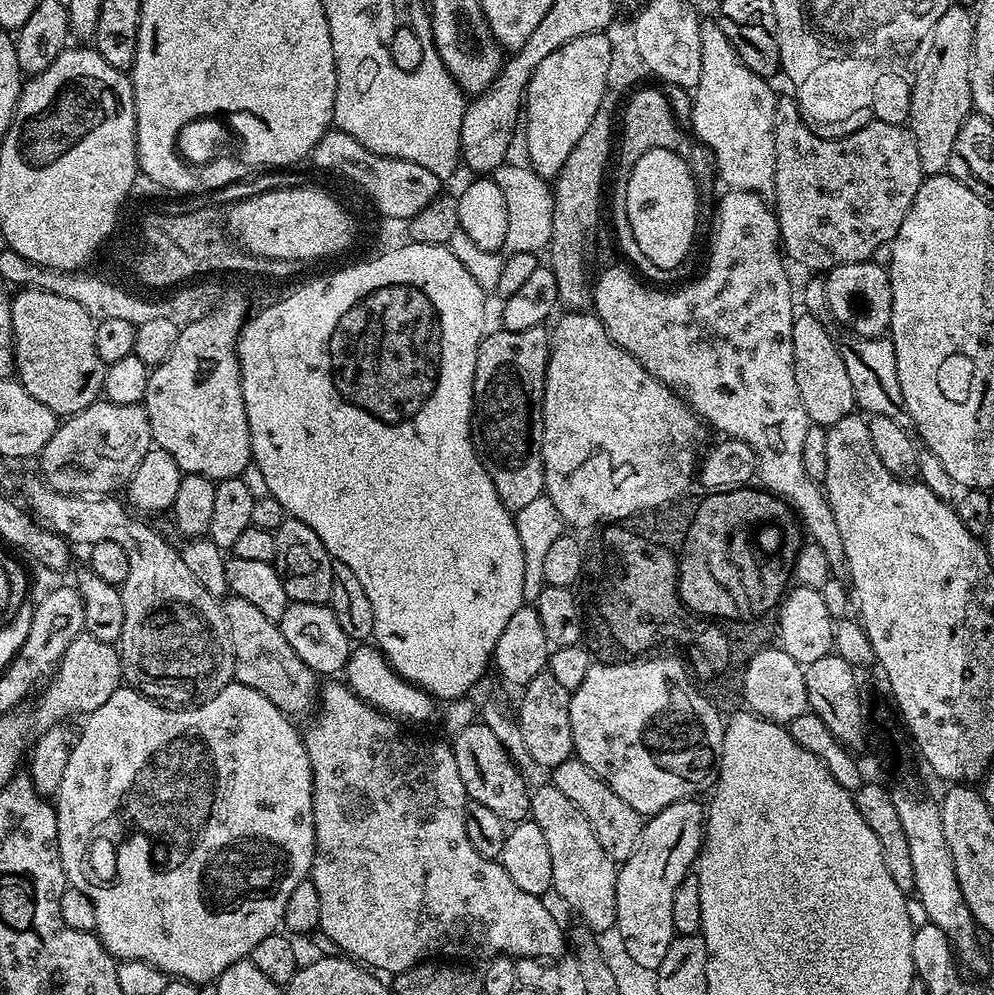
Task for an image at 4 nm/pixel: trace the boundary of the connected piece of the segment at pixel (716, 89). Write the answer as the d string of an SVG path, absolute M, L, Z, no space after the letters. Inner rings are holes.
M704 18L700 21L700 41L702 42L702 74L698 78L692 97L692 123L691 131L694 130L700 135L700 140L706 147L712 151L712 156L716 159L716 168L720 171L722 179L728 183L729 189L737 192L757 192L759 196L768 198L774 193L774 110L778 99L777 93L772 93L772 88L765 77L754 74L745 66L738 58L738 54L734 50L734 46L726 38L726 34L722 34L722 30L717 26L715 19Z

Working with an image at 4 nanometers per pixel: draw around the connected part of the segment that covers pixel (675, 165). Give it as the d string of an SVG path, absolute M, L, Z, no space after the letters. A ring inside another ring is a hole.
M665 148L646 150L646 154L634 162L634 170L626 186L626 214L630 218L630 230L634 230L634 242L638 242L638 250L642 250L642 254L646 254L646 258L659 268L679 269L696 236L696 180L682 157L680 152Z

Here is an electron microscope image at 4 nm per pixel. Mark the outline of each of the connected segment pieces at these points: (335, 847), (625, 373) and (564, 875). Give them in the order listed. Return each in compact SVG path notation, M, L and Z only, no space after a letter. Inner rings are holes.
M347 683L328 684L319 689L318 692L318 708L320 704L320 713L316 716L316 724L312 724L307 729L303 729L304 745L306 746L306 754L310 758L310 770L312 771L312 801L314 802L314 838L316 839L316 853L312 859L312 871L310 878L314 882L314 887L318 889L318 898L322 898L322 918L320 919L319 931L325 932L334 943L337 944L341 953L347 954L351 959L367 966L372 970L379 970L381 973L389 972L395 974L397 972L405 972L408 968L413 968L416 964L435 961L437 958L451 958L456 962L476 962L472 960L487 961L495 956L511 956L519 958L521 956L539 956L541 958L556 958L552 956L560 956L566 952L566 932L560 929L558 921L552 917L550 909L544 905L545 901L534 894L526 894L526 890L522 890L513 880L510 874L506 874L506 870L500 865L499 860L491 860L482 854L478 854L478 850L474 850L474 846L470 846L470 838L466 838L466 814L464 807L468 805L468 795L462 786L462 777L458 775L458 762L454 762L454 754L452 753L451 743L440 740L415 740L408 732L400 732L402 727L401 721L395 716L388 716L385 712L379 712L377 708L372 708L360 696L357 696Z
M572 310L564 315L568 316L562 317L556 332L554 328L551 333L544 375L542 458L548 456L548 468L564 468L564 456L572 456L572 468L580 468L580 464L592 468L592 436L600 436L604 448L596 448L600 452L596 460L604 460L604 452L608 452L616 464L620 460L632 464L632 508L638 514L660 508L667 500L678 499L694 484L709 429L677 392L651 376L631 354L608 337L608 331L596 315L584 310Z
M544 782L541 788L533 787L532 811L530 818L546 837L546 847L550 849L550 866L554 866L552 887L555 895L560 895L574 911L580 915L579 923L591 932L603 934L616 927L616 873L617 861L612 860L598 846L598 838L586 822L582 810L558 790L551 782Z

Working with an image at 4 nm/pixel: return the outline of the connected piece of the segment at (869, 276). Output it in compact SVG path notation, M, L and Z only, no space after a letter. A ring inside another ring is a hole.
M871 260L843 264L828 269L823 277L824 297L831 319L836 319L851 335L884 336L892 327L892 287L888 269Z

